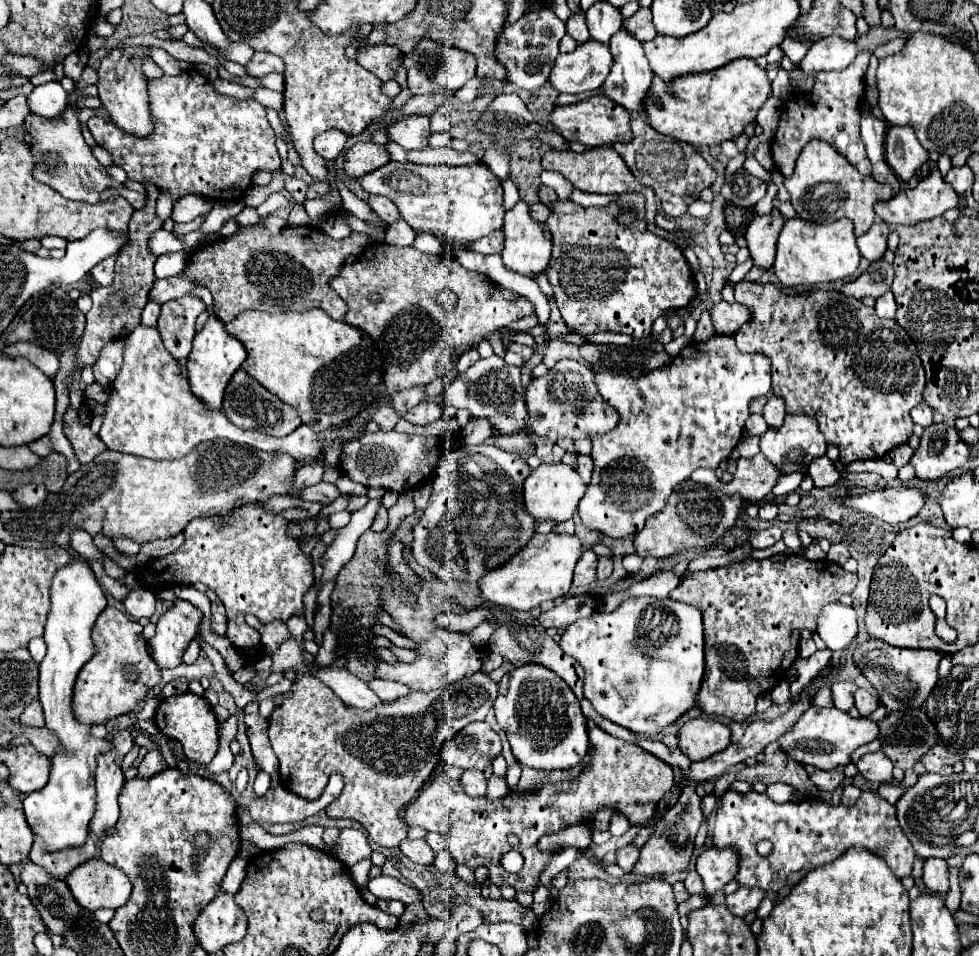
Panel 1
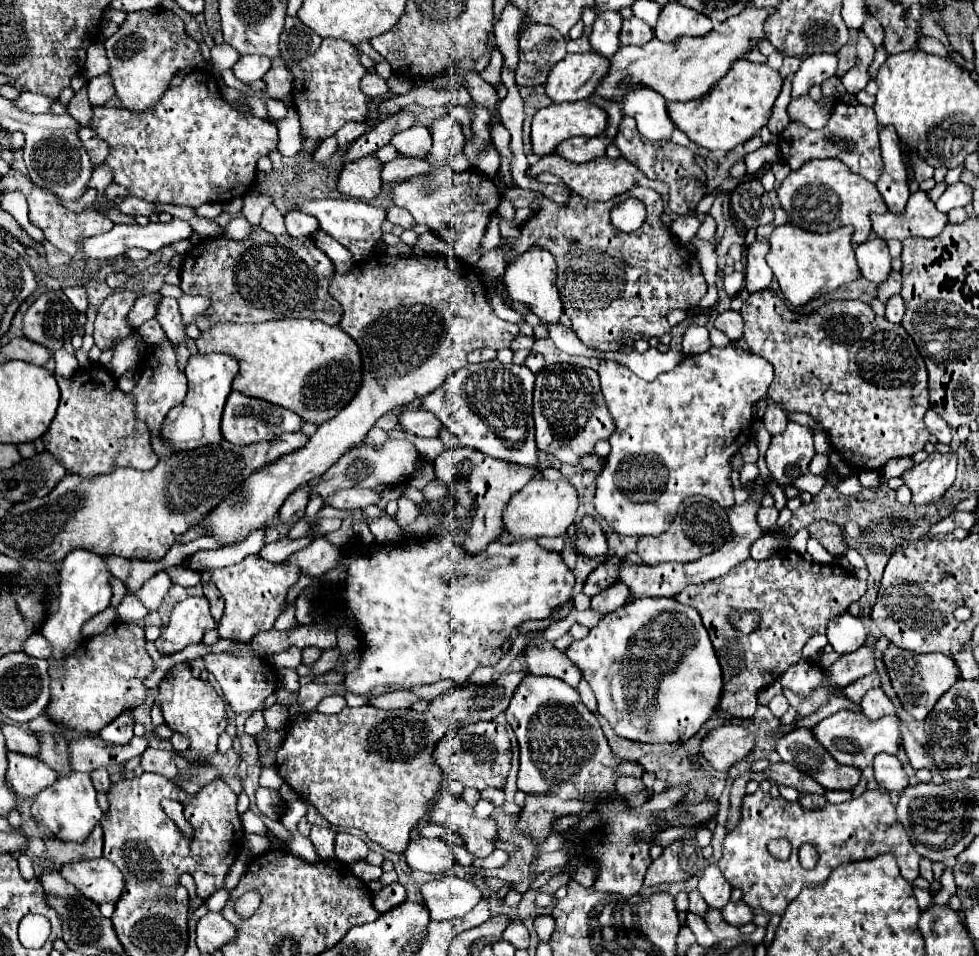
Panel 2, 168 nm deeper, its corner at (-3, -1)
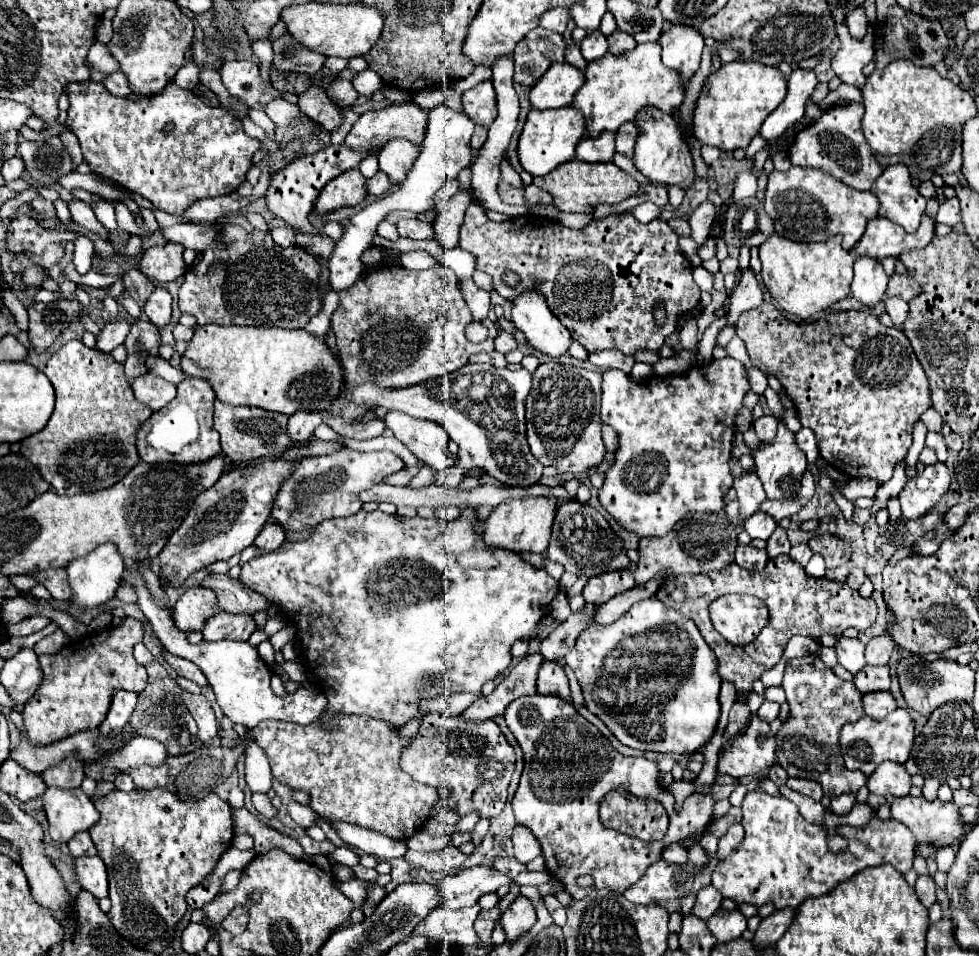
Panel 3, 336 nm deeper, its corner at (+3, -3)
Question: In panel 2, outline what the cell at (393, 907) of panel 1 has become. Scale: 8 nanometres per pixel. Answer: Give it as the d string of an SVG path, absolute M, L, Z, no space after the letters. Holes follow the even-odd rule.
M394 882L394 884L388 884L388 886L384 886L384 890L374 894L374 908L380 914L384 914L384 912L390 912L392 908L400 906L404 900L406 900L406 890L398 882Z

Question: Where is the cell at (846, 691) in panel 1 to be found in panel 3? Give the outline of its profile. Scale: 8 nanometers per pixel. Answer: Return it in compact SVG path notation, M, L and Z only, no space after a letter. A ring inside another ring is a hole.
M888 664L886 666L866 666L862 672L856 674L854 684L862 694L876 692L876 690L888 690L890 688Z

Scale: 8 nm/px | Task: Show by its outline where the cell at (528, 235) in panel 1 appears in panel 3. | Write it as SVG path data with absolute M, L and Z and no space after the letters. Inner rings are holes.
M528 292L514 300L512 322L526 336L528 344L546 356L560 358L572 344L568 328L550 312L538 292Z

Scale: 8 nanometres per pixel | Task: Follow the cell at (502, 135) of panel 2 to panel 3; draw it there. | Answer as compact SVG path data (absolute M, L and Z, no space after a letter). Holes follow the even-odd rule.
M490 80L480 82L476 88L464 92L462 104L464 104L464 112L470 116L470 120L480 124L482 128L490 128L490 124L494 122L494 116L496 116L496 100L494 100L492 82Z

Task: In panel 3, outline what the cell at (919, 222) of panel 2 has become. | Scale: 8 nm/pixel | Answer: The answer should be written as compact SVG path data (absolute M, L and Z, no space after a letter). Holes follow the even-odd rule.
M922 216L922 224L916 234L906 234L904 228L898 228L898 224L892 224L890 220L872 218L852 254L870 256L882 262L884 258L898 258L902 252L924 248L926 244L930 244L932 236L934 220L930 220L928 216Z

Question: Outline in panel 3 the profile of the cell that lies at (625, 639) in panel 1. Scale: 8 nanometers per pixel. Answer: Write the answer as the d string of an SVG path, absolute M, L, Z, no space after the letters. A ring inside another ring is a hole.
M640 600L614 624L582 630L574 650L566 654L564 662L572 666L580 682L584 706L630 748L688 756L698 752L716 732L720 720L718 692L722 684L716 672L716 656L700 636L696 624L680 612L666 608L660 600Z

